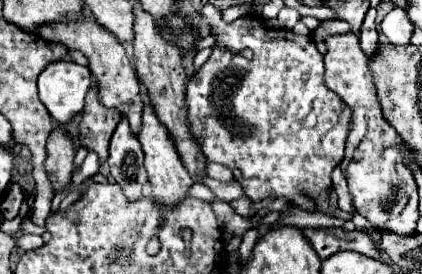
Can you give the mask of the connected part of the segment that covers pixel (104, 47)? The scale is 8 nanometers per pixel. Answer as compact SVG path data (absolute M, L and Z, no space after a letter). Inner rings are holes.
M83 17L81 21L73 21L73 23L55 23L55 25L45 25L39 33L43 39L49 39L53 43L63 43L71 49L79 49L87 59L89 59L89 71L95 77L97 83L97 95L99 101L109 107L109 109L117 109L127 121L129 127L133 131L133 135L139 135L141 131L141 113L145 107L143 101L143 91L139 85L139 79L135 75L135 69L131 65L131 61L125 55L123 45L117 41L117 37L109 35L93 17Z

